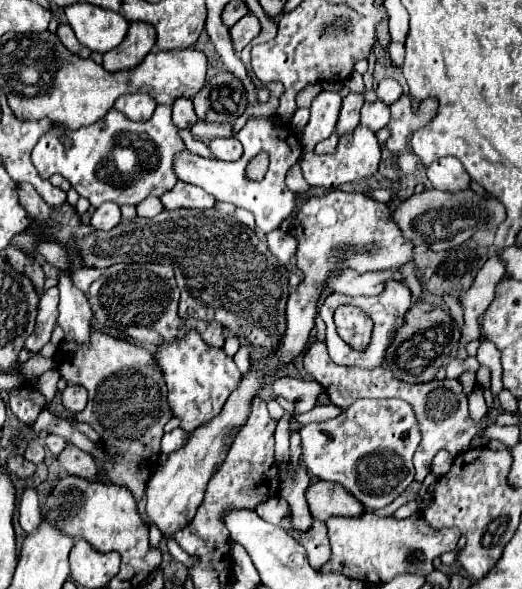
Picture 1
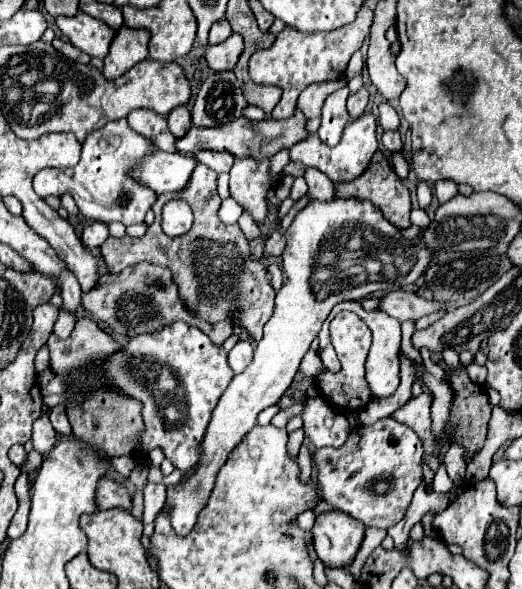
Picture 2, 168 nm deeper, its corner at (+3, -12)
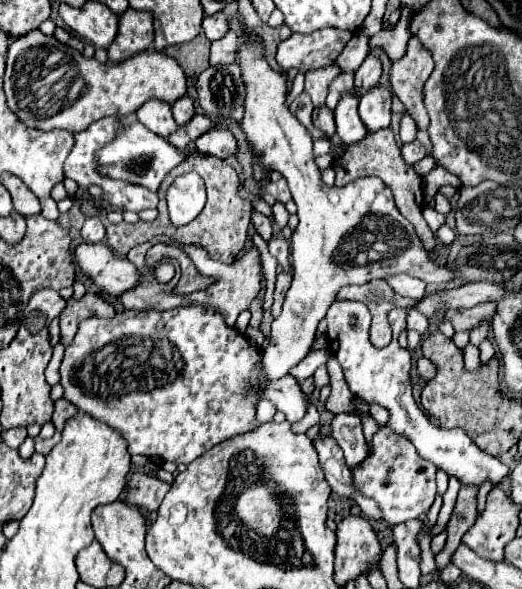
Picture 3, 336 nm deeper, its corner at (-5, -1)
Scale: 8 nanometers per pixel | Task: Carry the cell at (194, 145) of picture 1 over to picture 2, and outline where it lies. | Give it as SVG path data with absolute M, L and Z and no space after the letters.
M136 110L128 114L128 124L132 130L156 144L156 148L164 152L174 152L176 138L168 132L166 116L156 114L154 110Z

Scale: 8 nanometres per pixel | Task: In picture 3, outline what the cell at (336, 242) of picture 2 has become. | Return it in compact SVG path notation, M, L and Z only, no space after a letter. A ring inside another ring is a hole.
M252 37L250 43L240 43L238 61L246 83L246 111L240 127L252 151L262 155L262 167L280 171L288 181L300 219L292 233L292 285L286 293L282 313L272 321L270 343L262 349L260 373L264 381L248 387L248 395L260 399L268 383L290 375L290 369L312 351L316 327L342 287L364 285L398 273L408 273L426 283L446 283L456 275L432 263L430 251L424 249L424 243L416 237L412 223L396 209L392 191L384 181L378 177L362 177L344 187L322 185L312 155L312 137L284 105L286 75L270 69L262 57L258 39ZM356 229L360 233L354 233Z

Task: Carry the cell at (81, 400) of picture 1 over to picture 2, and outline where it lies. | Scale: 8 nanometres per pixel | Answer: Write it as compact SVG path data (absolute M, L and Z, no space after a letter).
M62 404L54 406L50 412L48 412L48 418L54 426L54 430L62 436L72 436L72 428L70 428L70 422L68 422L68 416L66 416L66 408Z

